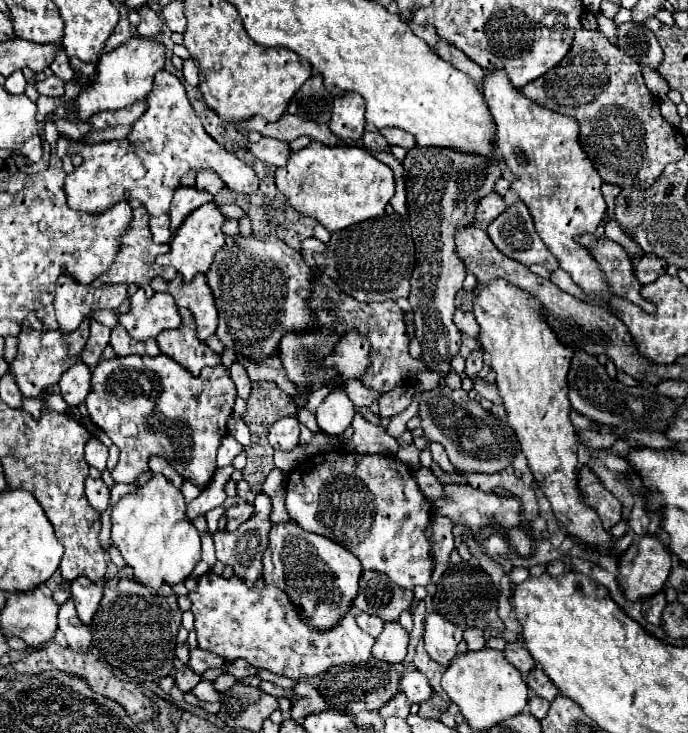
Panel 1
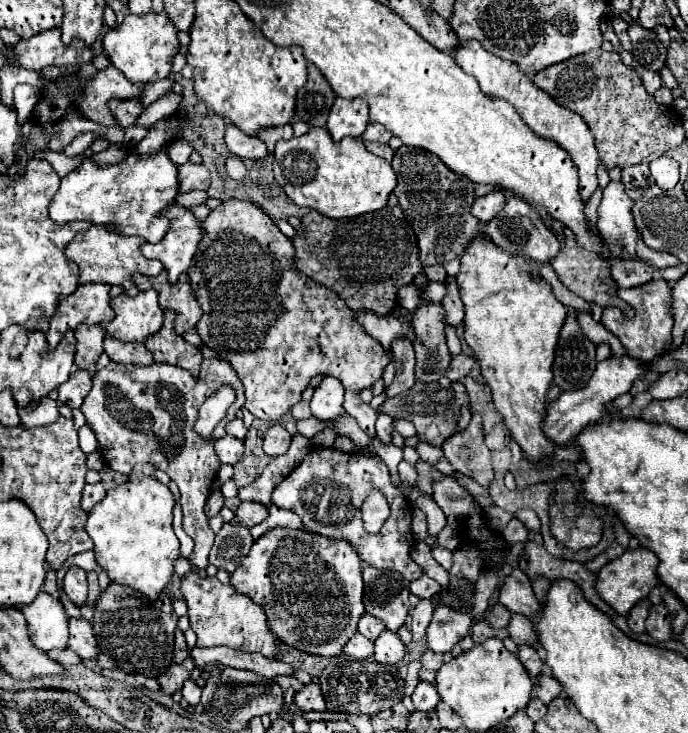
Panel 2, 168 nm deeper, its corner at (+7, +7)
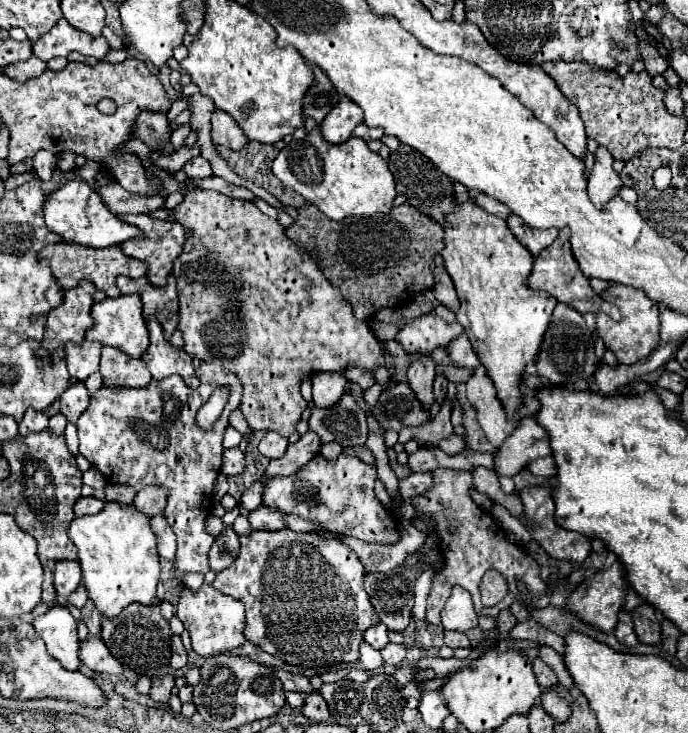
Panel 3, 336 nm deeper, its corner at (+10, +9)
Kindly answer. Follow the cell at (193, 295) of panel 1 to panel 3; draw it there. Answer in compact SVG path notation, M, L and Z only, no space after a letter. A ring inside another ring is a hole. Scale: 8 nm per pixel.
M118 276L116 280L122 294L136 292L142 300L142 314L144 318L156 316L164 328L164 338L168 340L178 326L178 294L176 294L176 280L170 276L164 288L156 288L146 278L130 280L126 276Z

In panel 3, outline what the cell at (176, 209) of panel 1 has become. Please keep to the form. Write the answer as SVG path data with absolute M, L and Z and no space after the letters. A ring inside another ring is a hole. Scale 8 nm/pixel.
M196 156L192 158L190 162L186 162L186 166L182 168L186 172L188 178L206 178L206 176L212 176L212 168L210 168L210 162L204 158L204 156Z

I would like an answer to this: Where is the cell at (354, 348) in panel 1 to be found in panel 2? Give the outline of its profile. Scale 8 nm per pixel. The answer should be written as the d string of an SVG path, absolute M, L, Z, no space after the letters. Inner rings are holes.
M225 200L219 208L211 210L201 226L203 238L197 248L197 256L193 256L193 266L187 270L191 286L203 308L201 322L197 322L197 332L203 338L203 344L215 348L223 360L227 358L241 378L247 396L245 408L261 420L275 422L301 400L301 392L309 386L313 376L335 376L345 386L345 412L357 420L363 432L375 436L377 412L357 398L357 390L371 388L373 382L381 378L381 372L389 362L389 354L383 350L383 346L357 324L355 314L349 312L339 296L293 268L293 242L259 206L243 200ZM261 258L269 260L269 270L265 274L261 274L257 266L257 260ZM223 268L231 272L227 282L223 282L219 276L219 270Z

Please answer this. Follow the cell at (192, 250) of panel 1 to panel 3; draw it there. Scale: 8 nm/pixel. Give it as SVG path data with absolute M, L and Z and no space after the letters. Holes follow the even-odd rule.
M124 214L120 216L124 222L130 222L130 226L138 226L144 236L142 238L134 238L134 240L126 240L120 244L120 250L128 256L128 258L136 258L148 264L146 270L146 278L150 280L152 286L166 286L166 278L172 270L172 264L176 260L176 256L182 252L182 244L186 240L186 230L176 224L176 222L168 222L168 220L154 220L148 214Z

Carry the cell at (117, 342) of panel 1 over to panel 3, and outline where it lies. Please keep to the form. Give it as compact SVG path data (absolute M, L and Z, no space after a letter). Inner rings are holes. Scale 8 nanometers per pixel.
M104 346L100 360L102 382L110 388L142 388L148 386L152 376L146 370L146 364L136 358L128 358L116 348Z

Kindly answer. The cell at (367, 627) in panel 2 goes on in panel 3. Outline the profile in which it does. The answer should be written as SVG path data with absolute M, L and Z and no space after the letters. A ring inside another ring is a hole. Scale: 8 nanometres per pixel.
M378 624L378 626L372 626L370 630L364 632L364 640L376 648L376 650L382 650L386 644L388 644L388 628L384 624Z

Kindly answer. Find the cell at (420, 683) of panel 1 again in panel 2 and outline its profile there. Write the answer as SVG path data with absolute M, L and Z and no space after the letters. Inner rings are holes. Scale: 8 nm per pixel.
M419 680L417 682L417 688L413 692L413 704L417 710L421 712L429 712L429 710L435 710L437 702L439 702L439 694L435 690L435 686L431 682L425 682L425 680Z

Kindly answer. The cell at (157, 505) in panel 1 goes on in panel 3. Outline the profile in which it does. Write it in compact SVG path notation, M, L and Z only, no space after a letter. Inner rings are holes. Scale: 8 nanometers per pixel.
M106 502L100 514L74 518L68 536L78 548L82 584L100 614L114 618L128 604L152 604L160 578L160 556L156 552L156 536L150 528L150 518L134 510L134 506Z

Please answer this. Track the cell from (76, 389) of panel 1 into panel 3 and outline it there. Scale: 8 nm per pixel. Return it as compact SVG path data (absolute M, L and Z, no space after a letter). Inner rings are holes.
M74 382L60 398L60 414L68 420L74 422L80 418L80 414L86 410L86 406L90 404L90 396L86 392L86 386L82 382Z

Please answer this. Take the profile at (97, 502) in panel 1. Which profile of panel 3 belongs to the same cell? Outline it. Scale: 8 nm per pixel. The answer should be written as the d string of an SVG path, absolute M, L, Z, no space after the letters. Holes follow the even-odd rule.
M80 498L74 506L74 512L76 512L76 516L98 514L98 512L102 512L102 506L104 506L104 502L98 498Z

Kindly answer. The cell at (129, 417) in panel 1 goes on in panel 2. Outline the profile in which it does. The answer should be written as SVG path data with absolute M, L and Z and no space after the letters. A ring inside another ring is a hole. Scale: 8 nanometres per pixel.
M207 358L201 364L198 378L193 378L183 368L171 364L153 362L149 366L133 366L109 362L109 366L95 372L93 388L85 396L81 406L87 424L97 434L99 452L103 454L111 470L131 474L135 464L151 462L155 468L167 472L171 480L179 486L183 506L183 530L195 542L195 550L189 560L197 568L207 568L207 556L215 536L207 524L207 516L203 514L205 500L221 466L213 450L213 442L225 436L225 424L235 418L235 412L243 404L243 384L233 372L231 364L219 358ZM223 386L233 386L237 398L233 406L229 406L225 418L215 426L211 438L203 438L193 430L193 424L197 422L197 412L201 404Z

